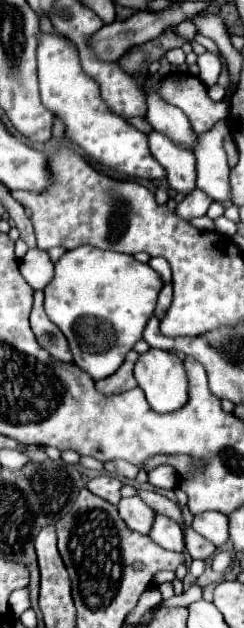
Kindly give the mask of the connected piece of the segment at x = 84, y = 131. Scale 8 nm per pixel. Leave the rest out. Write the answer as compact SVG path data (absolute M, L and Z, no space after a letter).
M40 33L38 51L38 77L42 103L56 119L64 123L66 137L72 139L84 153L110 169L124 173L130 178L156 181L166 177L166 169L150 155L146 135L132 127L124 117L108 111L108 105L100 99L100 89L92 77L80 67L76 45L56 33Z

